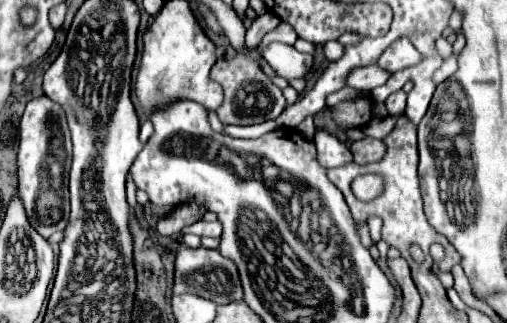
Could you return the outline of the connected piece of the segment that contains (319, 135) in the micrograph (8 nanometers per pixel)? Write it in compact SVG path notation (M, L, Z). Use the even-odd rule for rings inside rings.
M316 131L314 145L318 151L318 163L322 167L340 167L352 161L352 153L338 137L328 135L326 131Z

